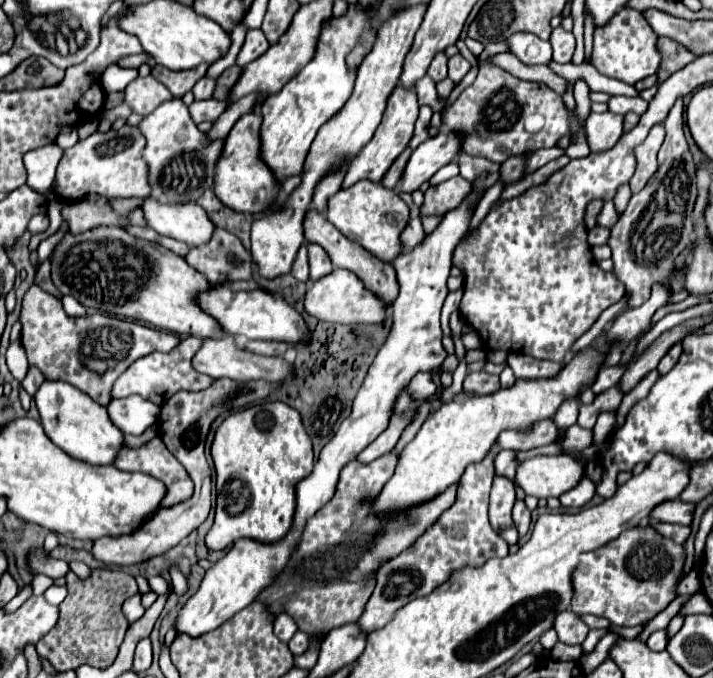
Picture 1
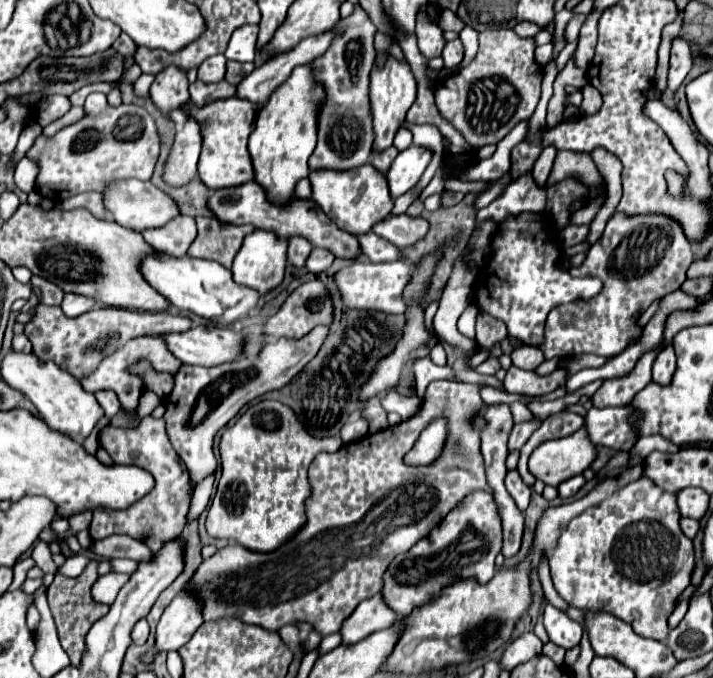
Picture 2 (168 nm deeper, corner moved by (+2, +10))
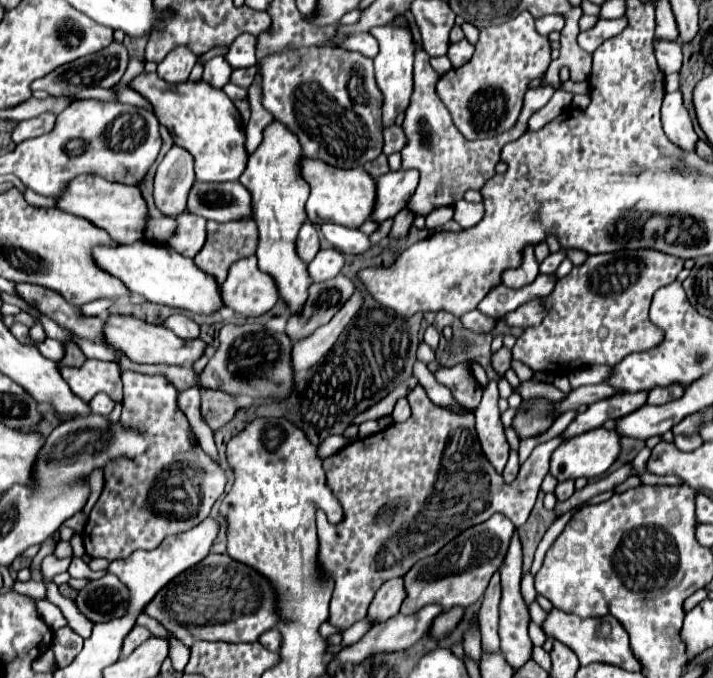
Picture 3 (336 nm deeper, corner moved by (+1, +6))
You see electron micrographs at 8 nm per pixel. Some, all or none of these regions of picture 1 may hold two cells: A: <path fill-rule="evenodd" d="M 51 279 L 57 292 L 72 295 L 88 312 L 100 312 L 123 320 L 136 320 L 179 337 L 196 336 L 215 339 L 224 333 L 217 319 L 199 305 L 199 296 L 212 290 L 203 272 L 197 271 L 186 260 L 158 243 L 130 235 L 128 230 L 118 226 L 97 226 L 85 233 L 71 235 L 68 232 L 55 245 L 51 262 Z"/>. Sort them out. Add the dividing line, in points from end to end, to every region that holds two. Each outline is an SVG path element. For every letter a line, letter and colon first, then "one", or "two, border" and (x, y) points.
A: one

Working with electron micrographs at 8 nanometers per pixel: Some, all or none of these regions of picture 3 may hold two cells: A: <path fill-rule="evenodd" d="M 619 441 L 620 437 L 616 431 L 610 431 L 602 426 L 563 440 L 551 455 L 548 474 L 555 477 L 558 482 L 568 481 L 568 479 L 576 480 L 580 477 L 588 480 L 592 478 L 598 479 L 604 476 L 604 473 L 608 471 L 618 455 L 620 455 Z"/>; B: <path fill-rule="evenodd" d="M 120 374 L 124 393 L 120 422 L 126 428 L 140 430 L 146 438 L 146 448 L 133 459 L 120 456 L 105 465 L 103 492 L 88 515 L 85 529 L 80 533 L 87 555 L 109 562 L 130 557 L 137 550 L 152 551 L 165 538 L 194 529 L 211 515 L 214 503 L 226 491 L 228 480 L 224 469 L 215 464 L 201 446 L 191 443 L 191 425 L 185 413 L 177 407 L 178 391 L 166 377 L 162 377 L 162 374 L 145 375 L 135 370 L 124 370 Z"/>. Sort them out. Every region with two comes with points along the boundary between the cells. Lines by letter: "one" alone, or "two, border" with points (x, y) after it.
A: one
B: one

